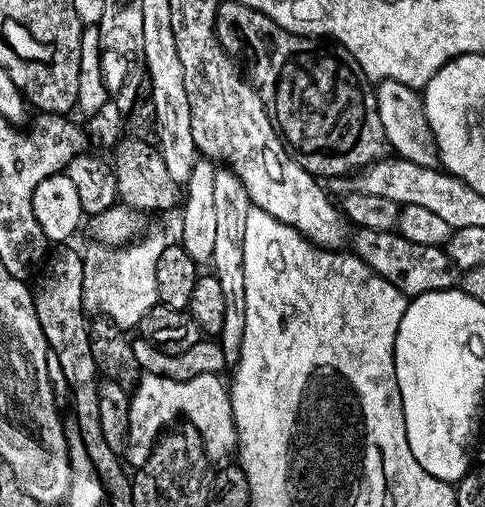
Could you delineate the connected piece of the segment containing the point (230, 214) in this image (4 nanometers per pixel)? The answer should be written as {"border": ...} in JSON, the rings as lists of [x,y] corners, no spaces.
{"border":[[[227,166],[216,168],[215,177],[215,247],[210,264],[220,284],[223,285],[225,296],[224,328],[218,335],[218,343],[224,352],[227,365],[237,365],[240,354],[240,344],[244,334],[244,239],[248,212],[252,208],[247,189],[243,182]]]}

